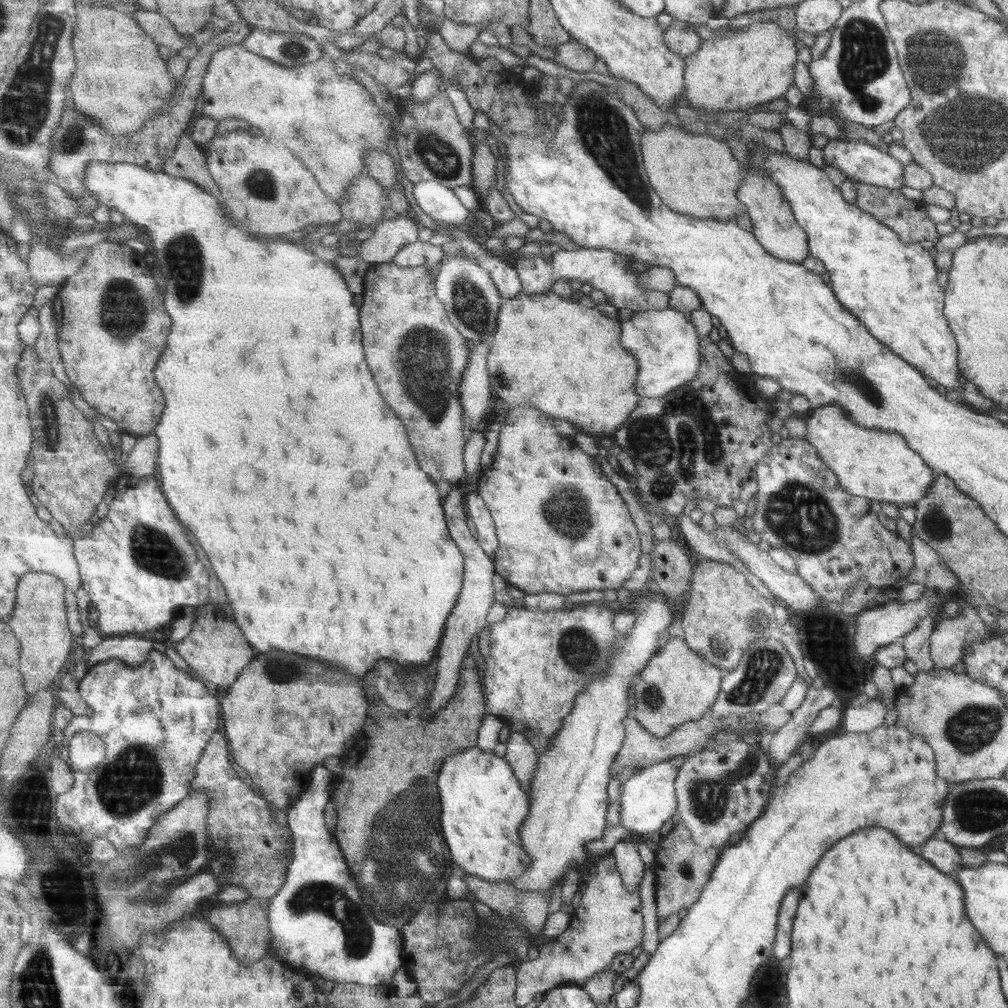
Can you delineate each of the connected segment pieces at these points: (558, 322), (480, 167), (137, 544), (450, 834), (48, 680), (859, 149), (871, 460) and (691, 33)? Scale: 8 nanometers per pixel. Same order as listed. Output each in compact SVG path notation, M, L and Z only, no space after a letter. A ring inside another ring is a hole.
M551 290L542 295L521 293L515 298L503 299L497 320L499 326L490 344L488 369L493 392L497 392L507 404L537 406L555 419L571 422L576 430L601 437L614 435L642 401L635 388L640 364L633 352L621 344L623 327L619 318L609 318L595 307L587 308Z
M473 140L474 152L473 165L473 183L471 188L478 196L480 202L485 200L489 186L495 185L495 156L485 142L475 143Z
M158 473L133 478L132 486L125 488L123 492L116 491L109 508L107 516L93 526L91 534L78 538L74 543L84 590L99 612L96 626L99 633L108 638L137 636L141 632L157 630L167 622L173 622L184 606L211 604L211 576L193 548L187 536L187 528L177 520L176 513L169 505Z
M465 747L463 752L445 759L437 779L437 786L442 801L442 830L449 845L454 863L471 875L477 875L489 881L511 882L517 875L525 874L529 863L533 863L529 852L525 852L521 840L520 828L532 812L532 801L520 784L512 764L506 757L499 757L494 752L486 752L481 747Z
M28 572L21 577L16 598L16 610L12 612L9 626L21 642L20 670L25 682L27 694L37 694L41 690L48 690L56 685L62 672L69 670L72 662L72 649L74 634L68 622L68 605L65 604L65 584L61 578L49 572Z
M829 139L823 146L823 159L829 165L838 168L845 177L861 183L878 187L899 189L903 184L903 165L880 149L869 146L862 140L848 142L843 139Z
M837 405L813 409L806 420L805 439L833 471L843 491L852 496L895 504L897 508L914 507L917 500L926 496L935 478L933 471L905 444L899 433L861 427Z
M678 19L671 21L665 37L669 49L685 58L697 52L703 42L701 36L697 34L697 28L692 23Z

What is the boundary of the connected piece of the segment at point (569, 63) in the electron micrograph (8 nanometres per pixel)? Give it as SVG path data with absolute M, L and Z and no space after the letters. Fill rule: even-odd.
M574 39L556 47L554 63L577 73L587 73L593 71L598 60L597 54L591 48Z

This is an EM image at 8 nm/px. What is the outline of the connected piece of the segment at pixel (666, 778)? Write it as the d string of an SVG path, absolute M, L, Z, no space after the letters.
M683 757L675 760L649 765L630 774L622 784L623 799L621 802L621 825L632 835L645 839L659 832L663 824L669 824L673 814L678 812L679 802L677 802L676 782L677 775L680 774L680 767L684 764Z

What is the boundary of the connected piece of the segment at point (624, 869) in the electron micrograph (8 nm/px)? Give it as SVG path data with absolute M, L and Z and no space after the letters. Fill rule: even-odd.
M633 840L619 841L612 848L611 855L617 862L625 888L629 892L637 892L641 888L641 880L645 876L646 864L639 852L638 845Z

